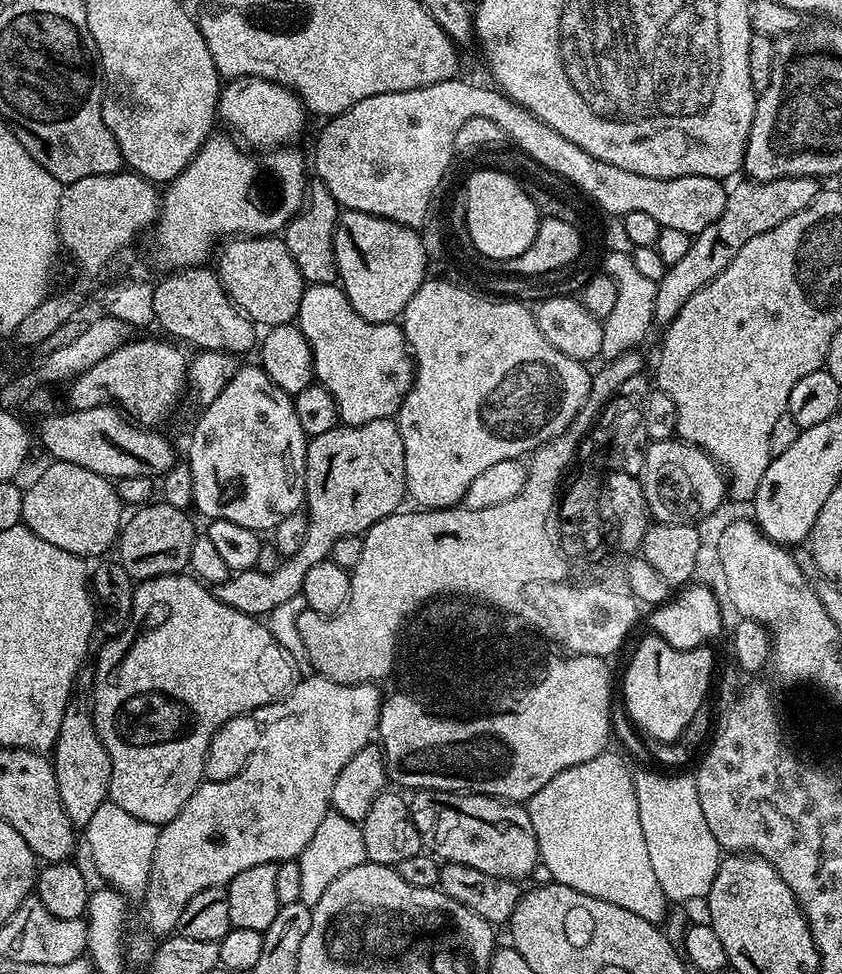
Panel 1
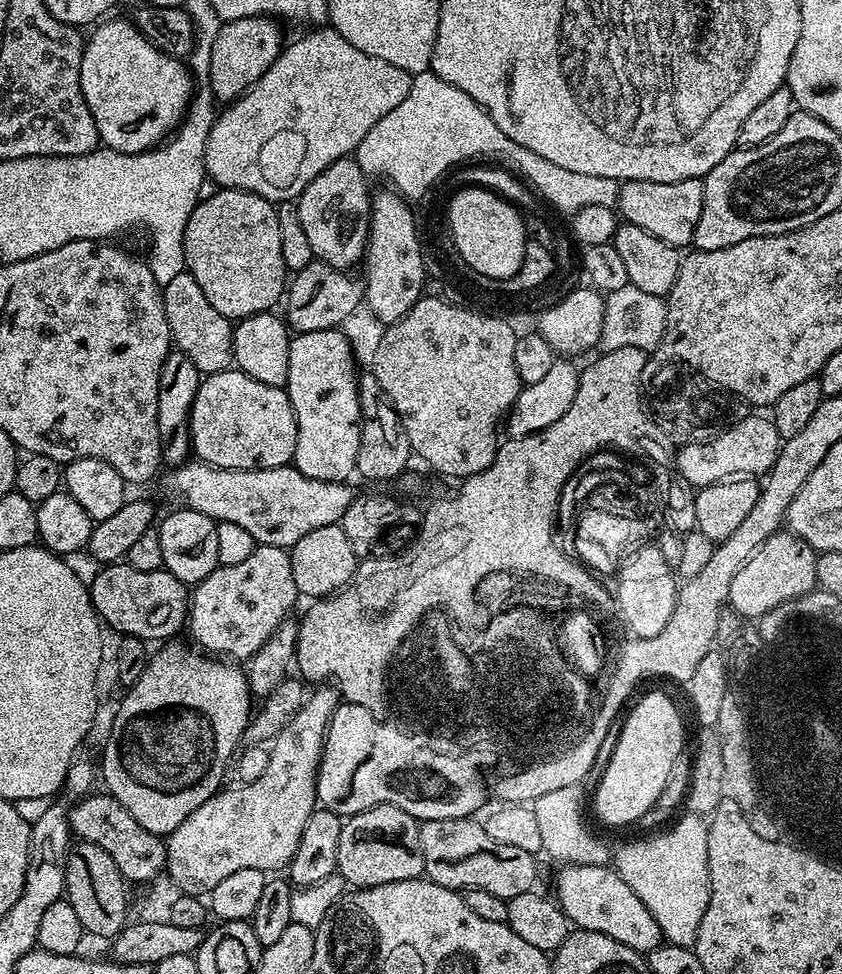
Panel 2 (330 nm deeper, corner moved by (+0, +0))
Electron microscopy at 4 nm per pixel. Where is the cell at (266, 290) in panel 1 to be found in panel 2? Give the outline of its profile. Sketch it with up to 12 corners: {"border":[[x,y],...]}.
{"border":[[275,203],[197,204],[184,267],[239,322],[286,292]]}

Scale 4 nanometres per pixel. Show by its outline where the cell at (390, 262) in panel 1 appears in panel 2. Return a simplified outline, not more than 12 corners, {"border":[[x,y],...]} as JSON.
{"border":[[326,166],[295,201],[313,257],[352,270],[368,247],[369,181]]}

